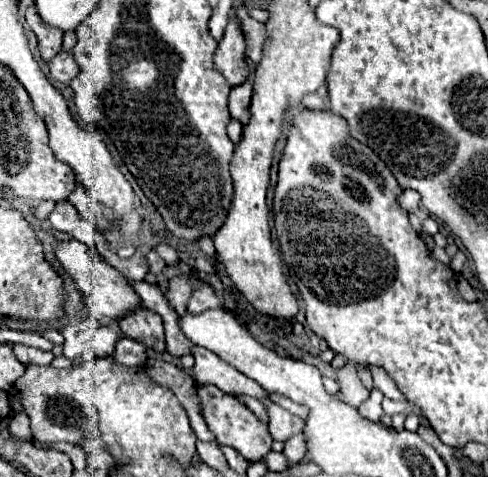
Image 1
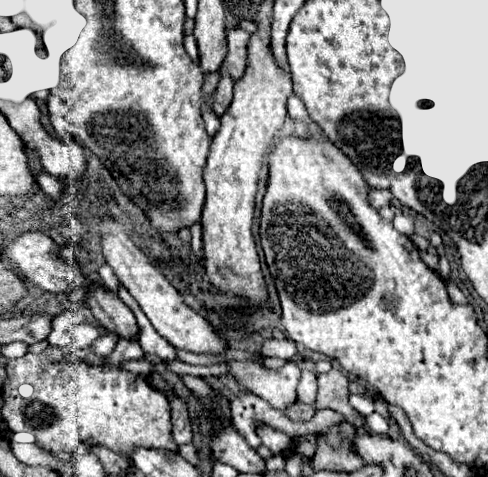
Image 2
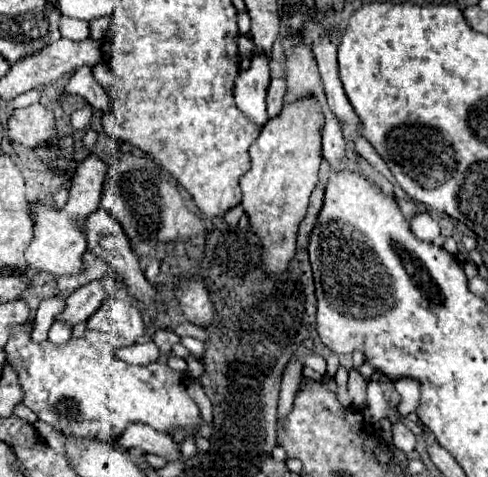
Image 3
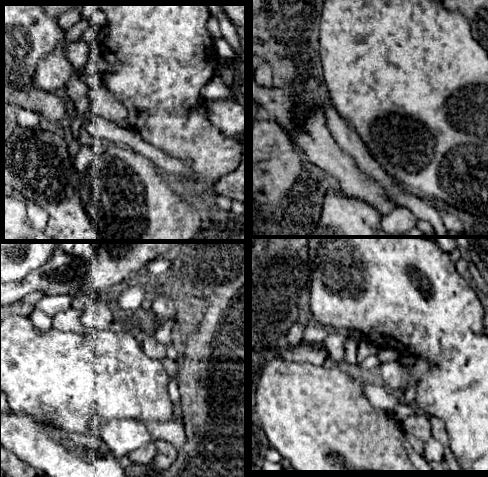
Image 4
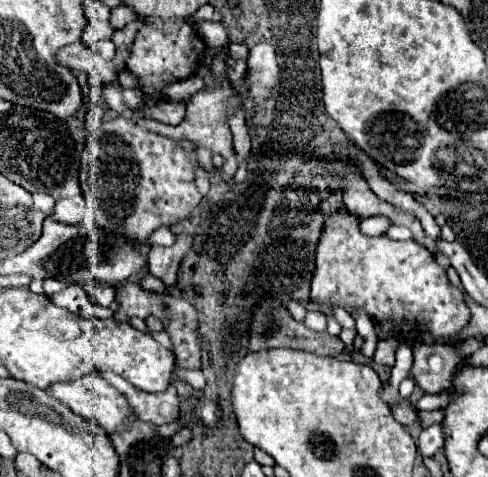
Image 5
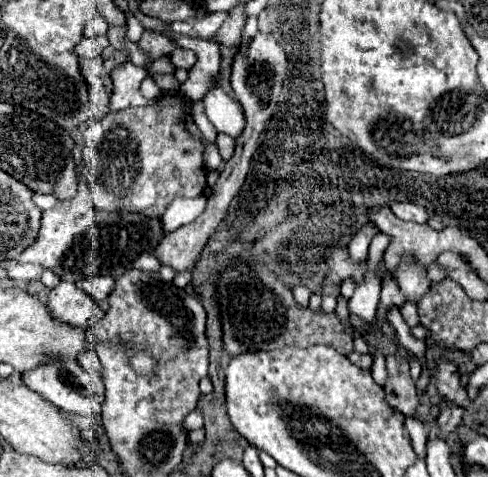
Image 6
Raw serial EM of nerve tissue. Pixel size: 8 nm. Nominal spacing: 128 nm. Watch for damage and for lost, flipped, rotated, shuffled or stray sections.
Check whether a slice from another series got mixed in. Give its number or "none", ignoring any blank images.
none

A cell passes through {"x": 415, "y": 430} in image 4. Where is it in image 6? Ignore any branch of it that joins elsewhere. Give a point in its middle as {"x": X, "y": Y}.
{"x": 401, "y": 394}

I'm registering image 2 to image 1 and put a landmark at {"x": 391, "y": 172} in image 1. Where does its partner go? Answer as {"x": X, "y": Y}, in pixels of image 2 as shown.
{"x": 369, "y": 174}

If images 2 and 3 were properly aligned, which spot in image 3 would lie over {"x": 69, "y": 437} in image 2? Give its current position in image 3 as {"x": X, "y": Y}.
{"x": 100, "y": 435}

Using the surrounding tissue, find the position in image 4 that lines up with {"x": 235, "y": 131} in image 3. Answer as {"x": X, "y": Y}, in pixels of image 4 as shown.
{"x": 215, "y": 136}

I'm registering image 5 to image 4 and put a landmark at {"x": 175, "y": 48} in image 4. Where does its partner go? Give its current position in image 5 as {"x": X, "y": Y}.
{"x": 174, "y": 32}

